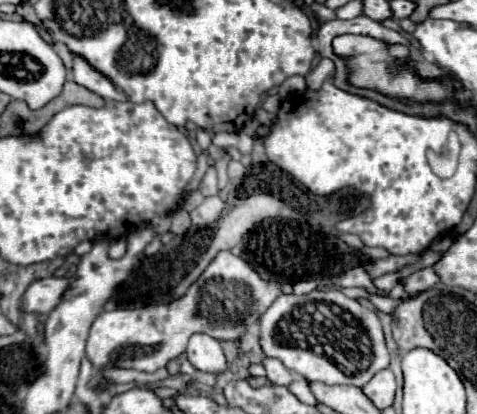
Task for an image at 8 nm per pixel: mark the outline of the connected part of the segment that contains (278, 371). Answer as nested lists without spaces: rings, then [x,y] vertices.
[[[264,359],[264,367],[268,371],[266,377],[272,385],[284,385],[284,387],[292,385],[292,381],[294,381],[292,373],[278,359]]]

